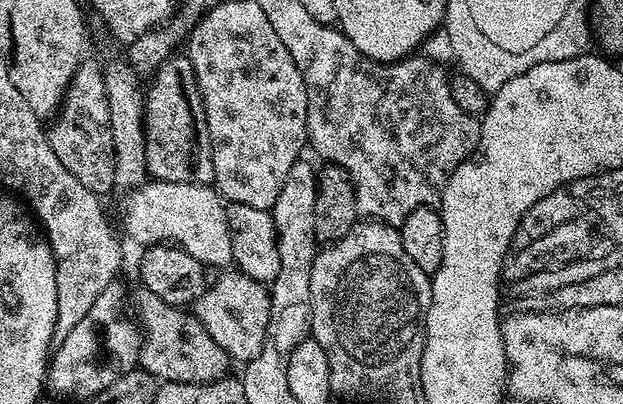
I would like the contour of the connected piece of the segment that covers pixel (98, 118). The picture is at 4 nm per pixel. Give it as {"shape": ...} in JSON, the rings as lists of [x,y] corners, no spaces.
{"shape":[[[90,59],[81,62],[66,87],[64,101],[61,102],[51,123],[53,126],[48,126],[47,136],[51,151],[55,151],[59,163],[63,163],[63,167],[67,167],[67,171],[71,171],[71,175],[75,175],[75,179],[79,179],[79,183],[83,183],[83,187],[87,187],[87,191],[105,195],[105,192],[111,189],[113,146],[109,143],[109,105],[105,102],[105,78],[100,64],[97,66]]]}

